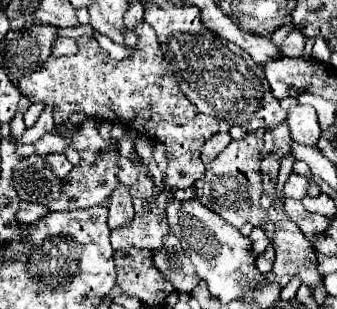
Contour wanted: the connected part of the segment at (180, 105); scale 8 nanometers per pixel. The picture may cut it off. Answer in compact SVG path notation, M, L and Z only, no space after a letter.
M145 21L139 25L139 43L129 59L115 61L99 47L93 37L79 37L79 53L49 57L41 71L23 76L18 81L21 93L34 104L45 103L53 107L53 119L57 125L69 121L73 113L87 113L95 119L133 121L138 117L135 129L143 137L159 139L167 143L169 167L165 171L165 183L169 187L187 189L193 187L197 179L203 177L205 165L201 161L203 143L219 131L219 121L215 117L203 115L193 103L183 95L175 75L165 67L164 53L159 47L153 27Z

